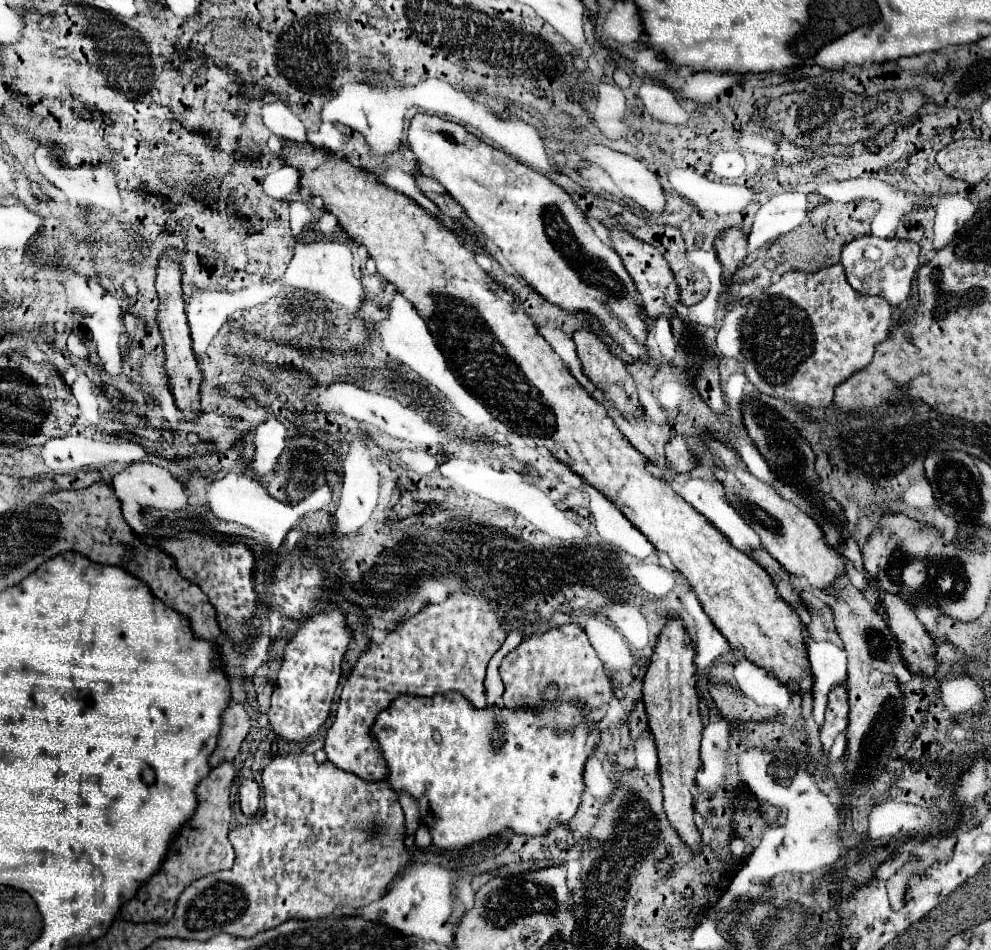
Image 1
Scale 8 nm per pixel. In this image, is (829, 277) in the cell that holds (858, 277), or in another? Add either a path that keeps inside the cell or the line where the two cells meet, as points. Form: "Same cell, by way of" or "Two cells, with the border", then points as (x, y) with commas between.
Two cells, with the border (840, 263), (844, 267), (848, 284), (856, 292), (866, 296), (881, 296), (893, 308)

